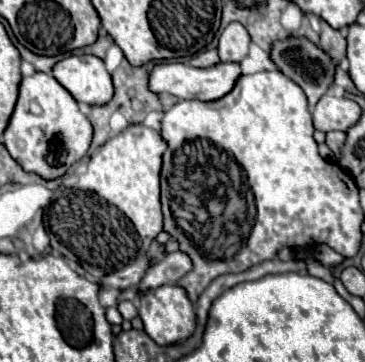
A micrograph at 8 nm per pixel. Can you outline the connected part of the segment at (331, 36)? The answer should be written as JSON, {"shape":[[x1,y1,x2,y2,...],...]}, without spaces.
{"shape":[[322,21,322,31,320,31,320,45,322,49,326,49,326,53,330,53,334,57,334,61,342,61,342,57,346,55,346,39,344,33,338,29,332,29,326,21]]}

